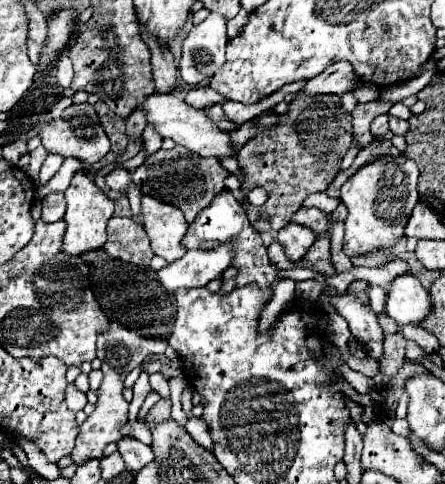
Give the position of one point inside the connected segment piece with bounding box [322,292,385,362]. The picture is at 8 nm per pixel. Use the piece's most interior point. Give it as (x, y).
(362, 320)

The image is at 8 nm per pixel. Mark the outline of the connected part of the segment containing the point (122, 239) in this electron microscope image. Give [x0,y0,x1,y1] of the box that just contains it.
[103,216,153,264]

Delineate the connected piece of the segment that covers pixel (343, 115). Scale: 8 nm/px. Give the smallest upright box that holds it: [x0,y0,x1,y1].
[237,92,353,246]

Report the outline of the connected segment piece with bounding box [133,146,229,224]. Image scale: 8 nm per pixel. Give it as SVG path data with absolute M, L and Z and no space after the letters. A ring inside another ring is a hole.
M175 146L173 150L157 150L133 172L133 180L141 192L181 208L189 224L195 220L197 212L209 206L211 200L225 190L227 176L229 172L215 158L201 158L183 146Z

